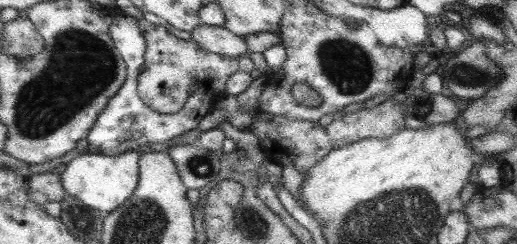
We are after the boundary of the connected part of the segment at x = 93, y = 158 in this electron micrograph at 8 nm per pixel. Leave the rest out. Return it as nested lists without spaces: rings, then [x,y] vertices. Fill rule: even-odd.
[[[137,151],[121,154],[86,153],[72,160],[61,175],[67,194],[98,211],[114,211],[126,204],[139,185],[139,154]]]

